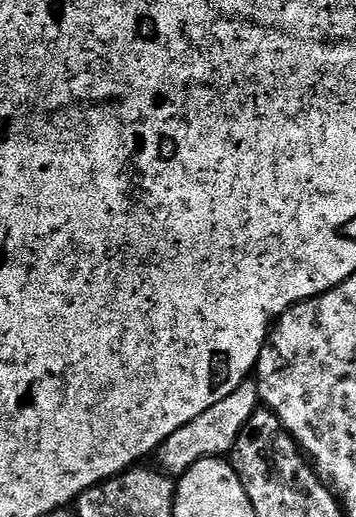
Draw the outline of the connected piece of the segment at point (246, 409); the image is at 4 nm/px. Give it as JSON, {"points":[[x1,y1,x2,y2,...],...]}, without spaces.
{"points":[[248,379,232,395,228,395,220,403,216,403,208,411,204,411,192,423,180,427,157,450,157,464,171,475,181,475,190,470,200,459,209,457,226,457,235,452,242,432,250,424,254,413,260,408,260,390,257,380]]}

